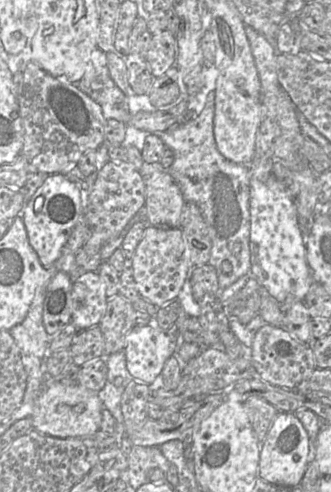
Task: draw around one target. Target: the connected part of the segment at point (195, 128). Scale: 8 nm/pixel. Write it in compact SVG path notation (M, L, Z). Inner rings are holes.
M215 91L208 93L207 102L202 112L193 120L168 129L158 135L175 155L168 173L179 186L184 202L194 204L208 226L212 240L211 264L217 272L219 286L224 289L242 276L250 275L250 179L249 164L238 164L226 159L218 150L214 137Z

